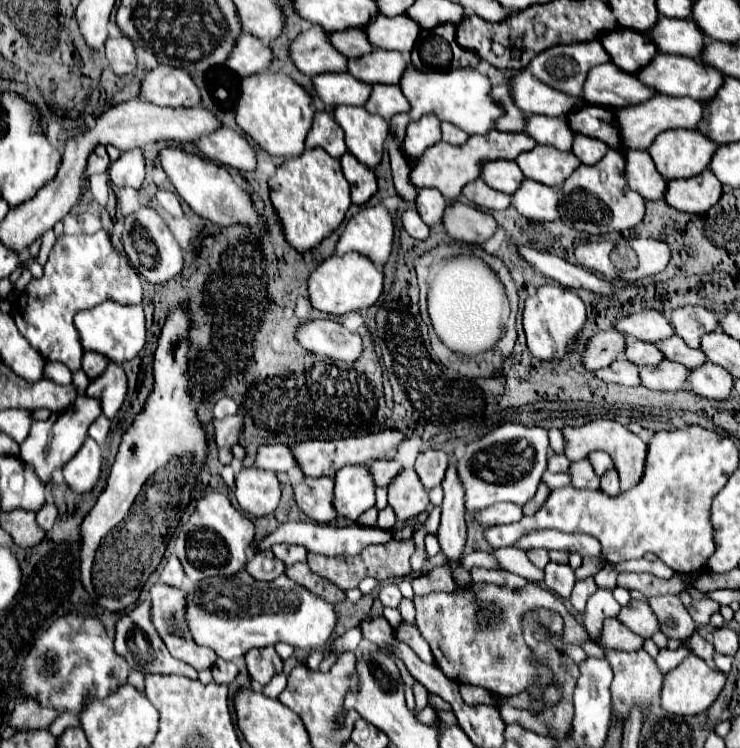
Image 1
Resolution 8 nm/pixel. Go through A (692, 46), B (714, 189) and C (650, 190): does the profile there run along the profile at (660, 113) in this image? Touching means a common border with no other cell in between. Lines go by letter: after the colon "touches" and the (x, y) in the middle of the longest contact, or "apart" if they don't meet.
A: apart
B: apart
C: touches (636, 149)

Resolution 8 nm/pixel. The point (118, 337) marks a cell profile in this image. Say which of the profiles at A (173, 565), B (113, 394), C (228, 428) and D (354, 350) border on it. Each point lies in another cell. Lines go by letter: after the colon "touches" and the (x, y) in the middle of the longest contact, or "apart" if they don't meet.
A: apart
B: touches (115, 362)
C: apart
D: apart

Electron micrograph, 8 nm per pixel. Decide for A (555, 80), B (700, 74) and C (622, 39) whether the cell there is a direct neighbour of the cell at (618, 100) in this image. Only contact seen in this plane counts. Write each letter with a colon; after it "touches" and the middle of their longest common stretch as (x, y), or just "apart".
A: touches (587, 74)
B: touches (643, 83)
C: touches (621, 68)

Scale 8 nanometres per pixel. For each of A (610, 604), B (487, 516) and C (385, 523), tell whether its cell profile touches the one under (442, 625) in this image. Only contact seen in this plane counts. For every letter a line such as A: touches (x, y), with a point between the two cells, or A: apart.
A: touches (587, 631)
B: apart
C: apart

